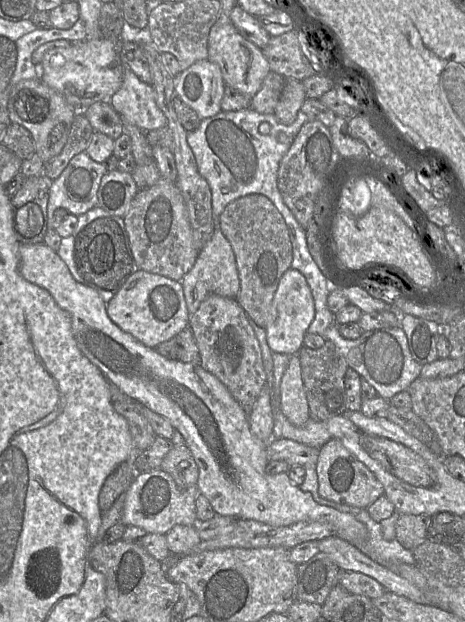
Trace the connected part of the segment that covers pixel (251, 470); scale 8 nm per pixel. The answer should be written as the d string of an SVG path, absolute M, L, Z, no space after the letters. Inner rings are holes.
M43 242L19 245L19 272L27 281L46 289L56 304L69 314L78 348L112 384L129 398L166 418L181 433L199 469L199 492L208 499L217 515L256 520L277 527L292 525L299 521L327 523L332 526L334 535L362 552L361 548L367 545L369 535L366 526L358 521L355 515L317 503L310 492L302 491L285 472L274 475L266 473L266 466L270 461L267 454L268 443L253 435L248 410L233 398L216 376L202 367L200 357L199 362L190 363L168 359L160 355L155 348L145 346L134 336L121 330L107 315L106 303L99 293L77 282L57 252Z

